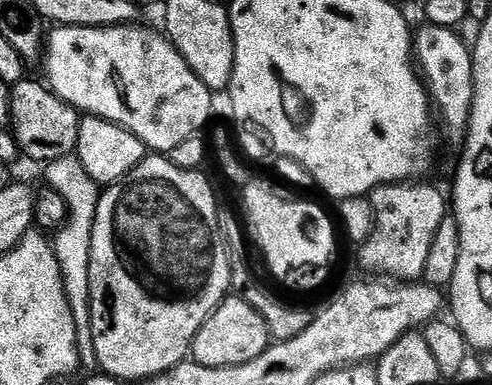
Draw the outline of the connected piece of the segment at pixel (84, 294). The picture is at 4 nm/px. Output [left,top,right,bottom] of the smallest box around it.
[45,156,100,367]

